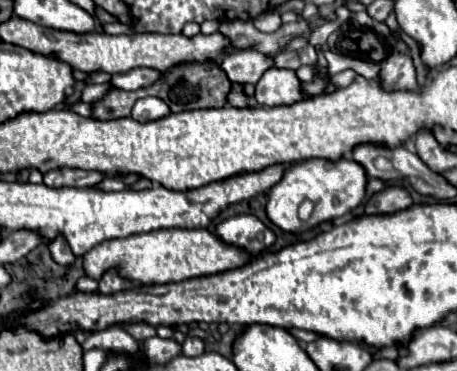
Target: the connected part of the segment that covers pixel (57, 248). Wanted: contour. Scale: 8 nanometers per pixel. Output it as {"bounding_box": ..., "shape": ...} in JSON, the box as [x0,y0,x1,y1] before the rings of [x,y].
{"bounding_box":[49,236,75,266],"shape":[[[59,236],[59,238],[55,238],[55,240],[51,242],[49,252],[51,252],[53,260],[55,260],[57,264],[61,264],[61,266],[73,266],[73,262],[75,262],[75,256],[73,256],[71,248],[67,246],[67,242],[63,240],[63,236]]]}

